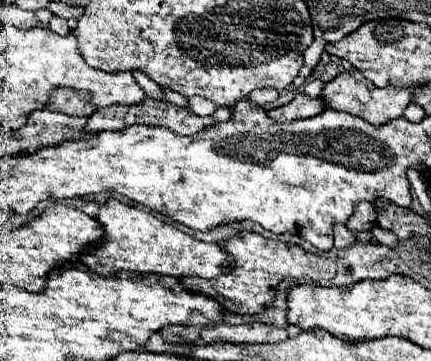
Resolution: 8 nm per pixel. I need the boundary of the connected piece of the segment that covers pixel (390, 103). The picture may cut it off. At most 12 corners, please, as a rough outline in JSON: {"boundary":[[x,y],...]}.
{"boundary":[[360,70],[322,92],[328,108],[384,124],[402,116],[414,90],[376,88]]}

